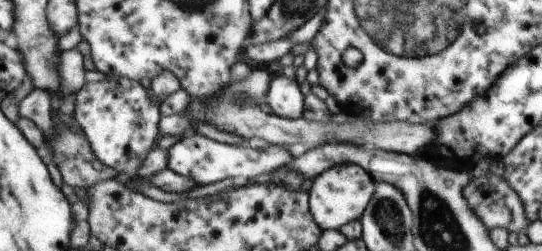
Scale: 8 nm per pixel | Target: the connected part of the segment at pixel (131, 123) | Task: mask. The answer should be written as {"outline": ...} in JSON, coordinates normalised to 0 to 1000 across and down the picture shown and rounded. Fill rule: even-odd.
{"outline":[[[197,303],[192,327],[161,331],[140,375],[138,478],[166,554],[173,606],[199,661],[256,701],[266,637],[293,582],[301,446],[288,414],[262,327],[229,303]]]}

